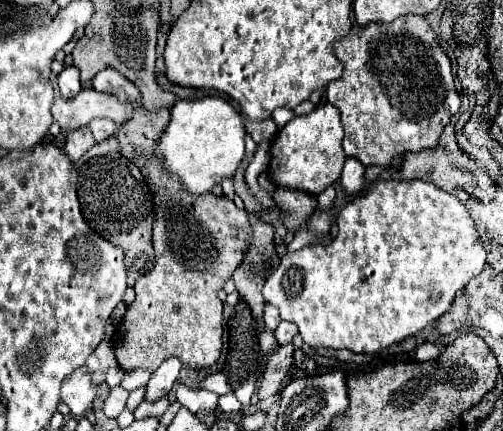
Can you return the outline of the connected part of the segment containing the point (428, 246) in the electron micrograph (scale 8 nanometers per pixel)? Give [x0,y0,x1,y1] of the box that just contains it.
[262,179,486,353]

